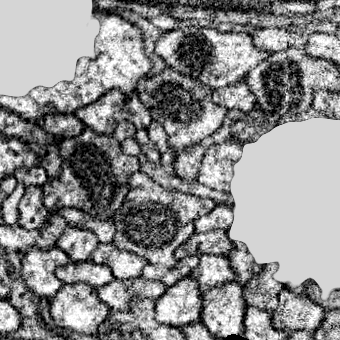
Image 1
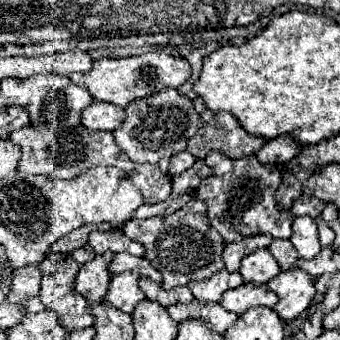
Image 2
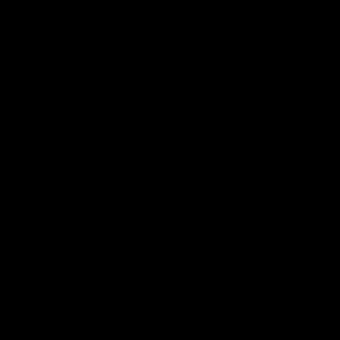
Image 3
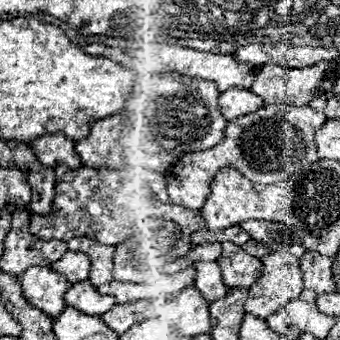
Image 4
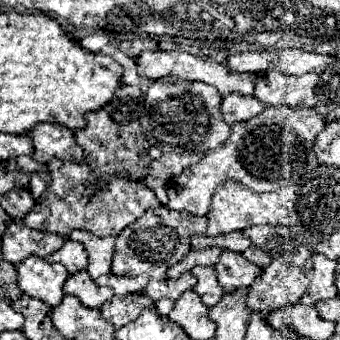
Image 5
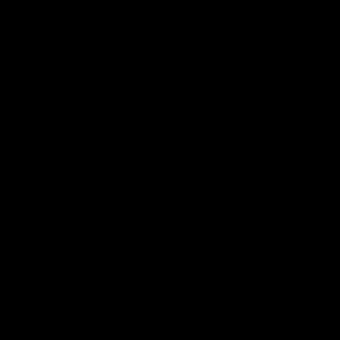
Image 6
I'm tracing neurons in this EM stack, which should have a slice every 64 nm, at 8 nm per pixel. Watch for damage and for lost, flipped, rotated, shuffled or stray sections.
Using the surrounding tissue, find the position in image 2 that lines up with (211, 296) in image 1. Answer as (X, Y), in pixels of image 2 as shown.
(122, 320)

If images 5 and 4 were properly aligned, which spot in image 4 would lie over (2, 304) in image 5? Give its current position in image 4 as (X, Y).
(2, 311)

